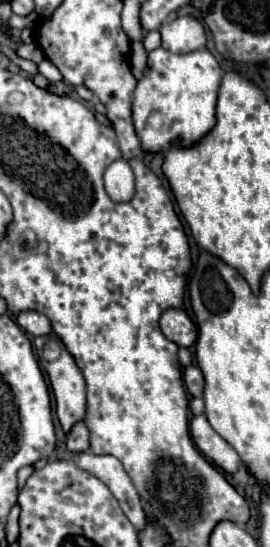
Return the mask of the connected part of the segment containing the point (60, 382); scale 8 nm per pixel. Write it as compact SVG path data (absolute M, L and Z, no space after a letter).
M62 347L62 353L56 361L46 361L40 355L40 365L46 369L54 397L56 397L56 415L64 429L70 429L80 423L86 415L86 385L80 369L76 367L72 355Z

